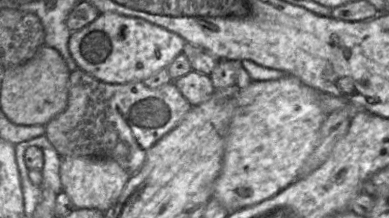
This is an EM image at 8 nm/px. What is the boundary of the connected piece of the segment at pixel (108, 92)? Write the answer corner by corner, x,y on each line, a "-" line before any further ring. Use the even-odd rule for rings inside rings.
81,69
69,77
68,105
64,112
45,126
45,136
62,158
100,157
116,161
128,174
136,174
143,166
147,151
163,136
176,128
192,105
181,94
174,82
157,89
150,89
143,82
109,84
102,82

